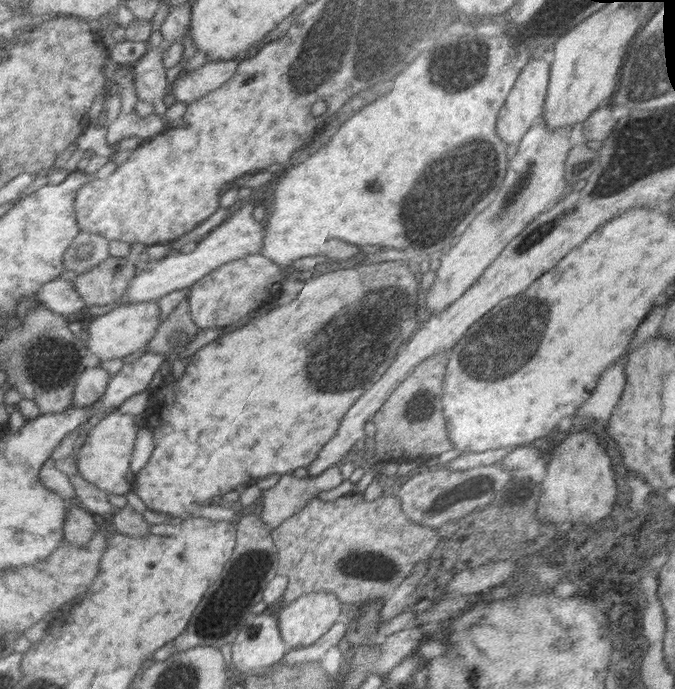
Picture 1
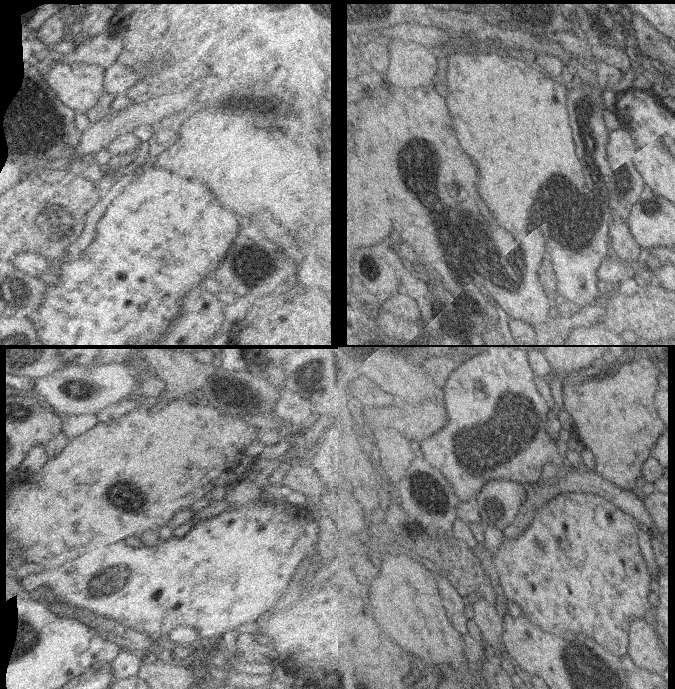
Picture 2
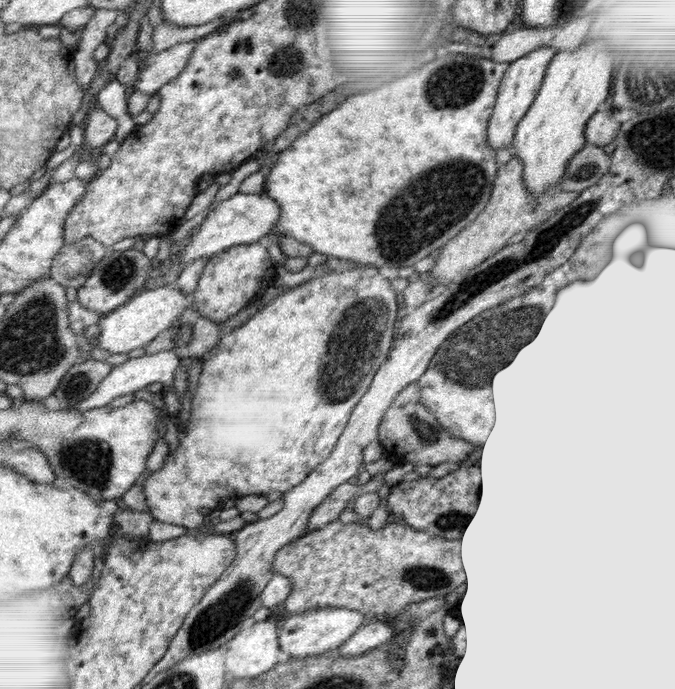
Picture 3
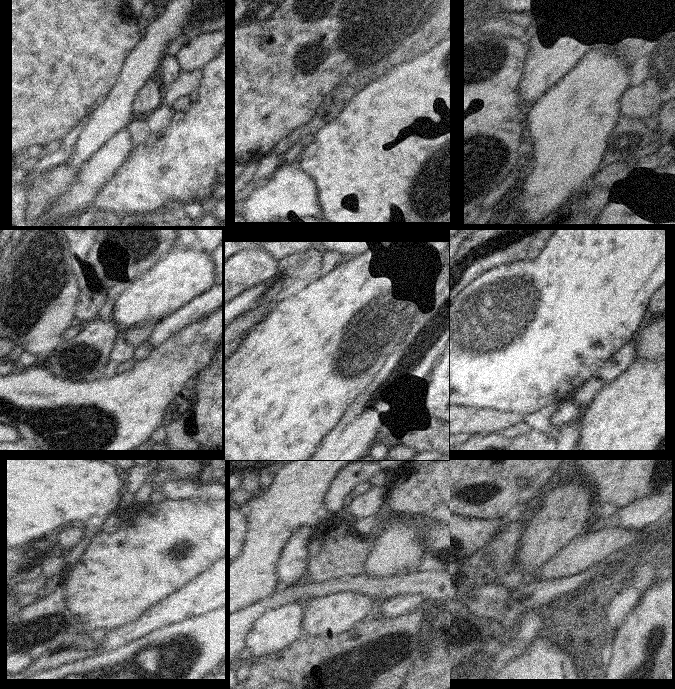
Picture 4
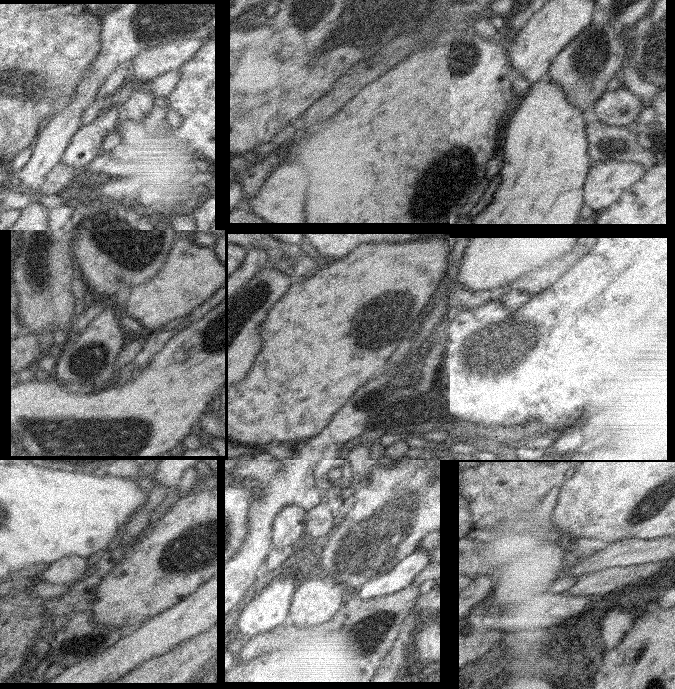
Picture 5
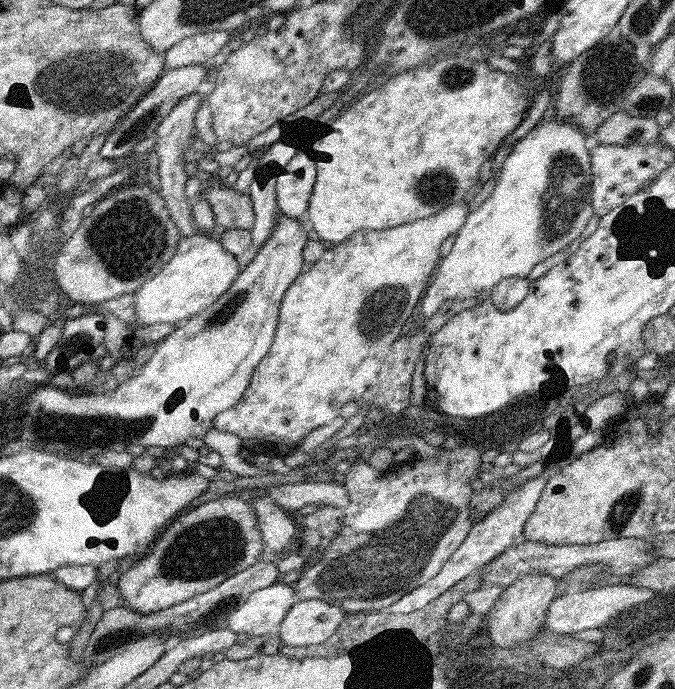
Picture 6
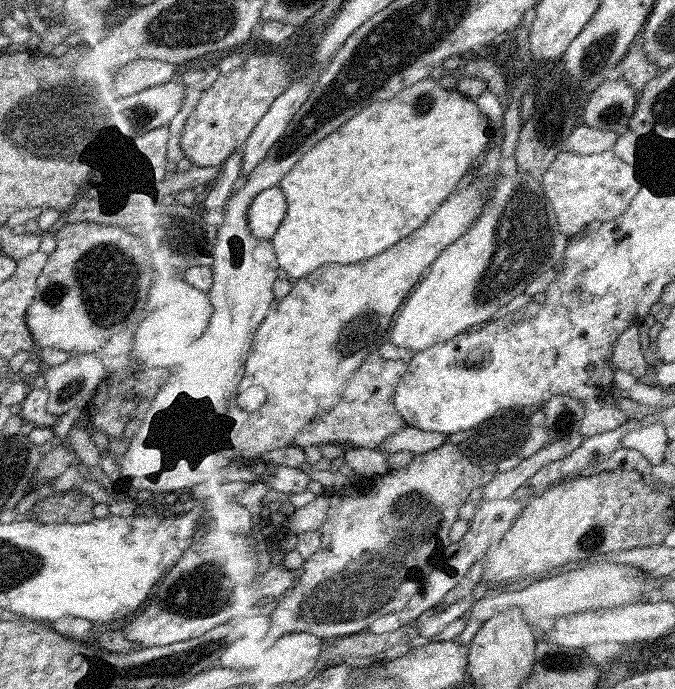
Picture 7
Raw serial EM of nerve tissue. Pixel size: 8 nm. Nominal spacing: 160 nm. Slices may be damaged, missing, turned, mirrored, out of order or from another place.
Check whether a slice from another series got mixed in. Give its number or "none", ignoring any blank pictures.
2

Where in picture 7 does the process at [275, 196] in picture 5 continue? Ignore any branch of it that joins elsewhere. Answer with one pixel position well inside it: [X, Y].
[267, 211]

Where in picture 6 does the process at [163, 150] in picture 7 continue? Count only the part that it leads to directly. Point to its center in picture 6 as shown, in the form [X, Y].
[175, 134]

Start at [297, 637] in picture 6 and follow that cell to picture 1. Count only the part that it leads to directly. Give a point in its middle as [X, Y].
[309, 619]

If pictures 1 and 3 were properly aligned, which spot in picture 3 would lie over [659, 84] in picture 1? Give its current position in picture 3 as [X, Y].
[648, 94]

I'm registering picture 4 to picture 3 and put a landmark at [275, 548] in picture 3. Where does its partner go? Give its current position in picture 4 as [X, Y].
[284, 527]

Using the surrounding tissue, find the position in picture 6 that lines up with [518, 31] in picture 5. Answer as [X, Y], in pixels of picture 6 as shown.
[534, 39]

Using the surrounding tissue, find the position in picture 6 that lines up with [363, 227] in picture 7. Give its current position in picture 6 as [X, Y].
[393, 195]

